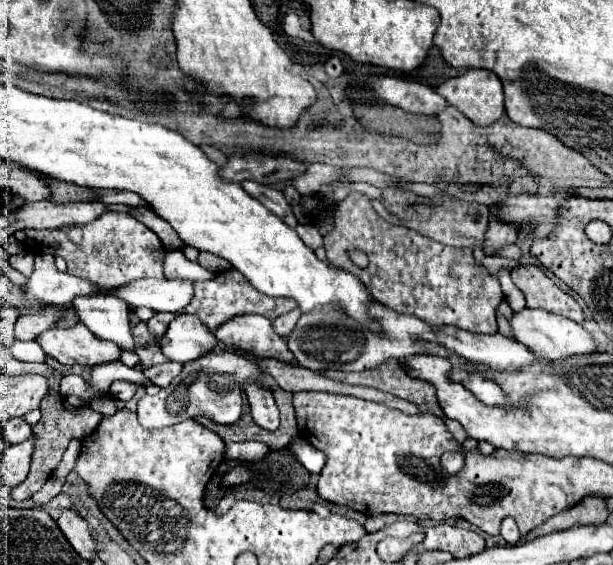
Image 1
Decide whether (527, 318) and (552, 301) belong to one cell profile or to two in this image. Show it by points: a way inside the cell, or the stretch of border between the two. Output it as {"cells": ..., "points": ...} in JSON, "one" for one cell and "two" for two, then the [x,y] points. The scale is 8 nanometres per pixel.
{"cells":"two","points":[[526,307],[551,311],[552,313],[562,315],[562,317],[567,317],[576,323],[583,324]]}

